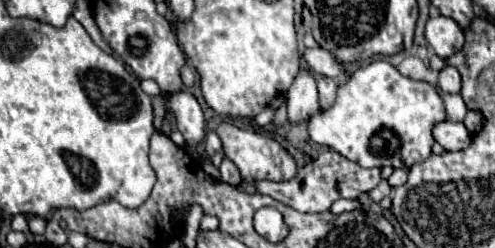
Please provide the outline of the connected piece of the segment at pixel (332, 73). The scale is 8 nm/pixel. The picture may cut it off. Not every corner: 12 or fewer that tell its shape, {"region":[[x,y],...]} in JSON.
{"region":[[322,47],[304,49],[302,59],[316,75],[336,79],[342,65]]}

